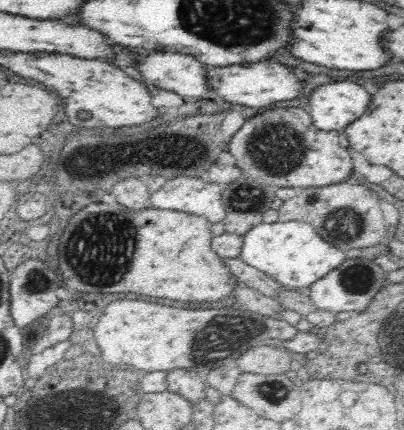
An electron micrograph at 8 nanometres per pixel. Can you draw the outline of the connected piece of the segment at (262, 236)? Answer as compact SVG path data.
M288 218L286 222L259 223L242 236L241 260L288 289L307 291L315 281L326 277L347 258L347 253L326 243L316 233L314 225L294 218Z

